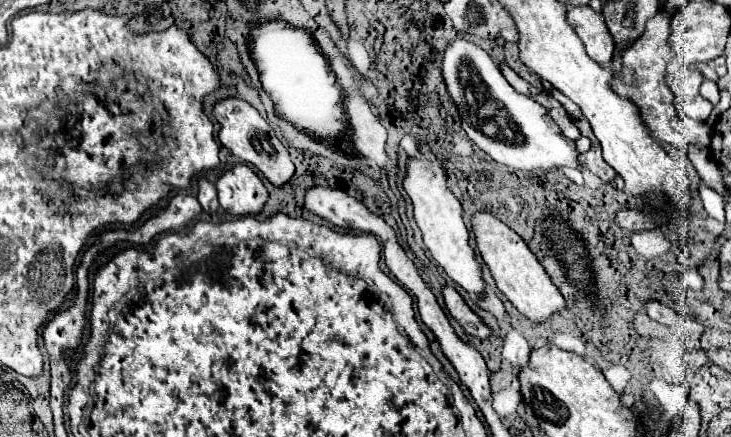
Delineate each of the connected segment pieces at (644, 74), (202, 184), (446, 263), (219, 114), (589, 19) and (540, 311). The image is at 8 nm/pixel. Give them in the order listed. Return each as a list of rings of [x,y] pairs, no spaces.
[[[659,10],[657,16],[653,16],[647,26],[643,36],[626,50],[623,55],[622,66],[633,68],[635,80],[633,84],[626,85],[617,82],[611,84],[613,92],[617,92],[621,98],[627,98],[633,102],[643,118],[643,124],[651,130],[651,136],[659,142],[673,144],[675,148],[687,148],[690,143],[700,142],[704,146],[709,146],[713,137],[712,127],[707,122],[690,119],[686,122],[679,120],[675,108],[673,108],[673,94],[669,92],[669,86],[665,84],[665,66],[671,60],[671,50],[667,46],[669,38],[669,20],[671,14],[665,10]]]
[[[199,178],[199,192],[197,192],[197,198],[199,198],[199,204],[203,206],[203,210],[207,210],[207,212],[215,212],[217,206],[219,206],[217,188],[215,188],[215,184],[209,182],[207,178]]]
[[[419,142],[419,156],[407,160],[407,176],[403,186],[415,208],[415,222],[423,232],[423,242],[431,256],[443,266],[447,276],[451,276],[459,286],[467,292],[483,292],[483,278],[479,262],[475,260],[475,252],[469,246],[469,230],[461,218],[461,204],[447,188],[447,170],[439,162],[439,158],[431,152],[427,142]]]
[[[225,98],[215,102],[213,106],[213,116],[215,120],[221,124],[219,130],[219,140],[225,148],[229,148],[241,162],[245,164],[253,164],[257,166],[263,176],[273,182],[275,186],[281,186],[285,182],[289,182],[289,178],[293,176],[293,162],[289,158],[287,148],[281,144],[281,140],[275,136],[275,130],[259,116],[259,112],[245,100],[239,98]]]
[[[569,6],[567,20],[585,44],[587,56],[601,66],[609,64],[613,58],[613,36],[609,36],[603,14],[591,6]]]
[[[475,212],[471,218],[471,226],[473,226],[477,248],[485,264],[489,266],[497,288],[523,316],[527,316],[533,322],[541,322],[565,306],[561,292],[555,288],[555,284],[539,264],[535,254],[527,248],[527,244],[519,234],[515,234],[501,220],[495,220],[495,216],[489,212]]]

